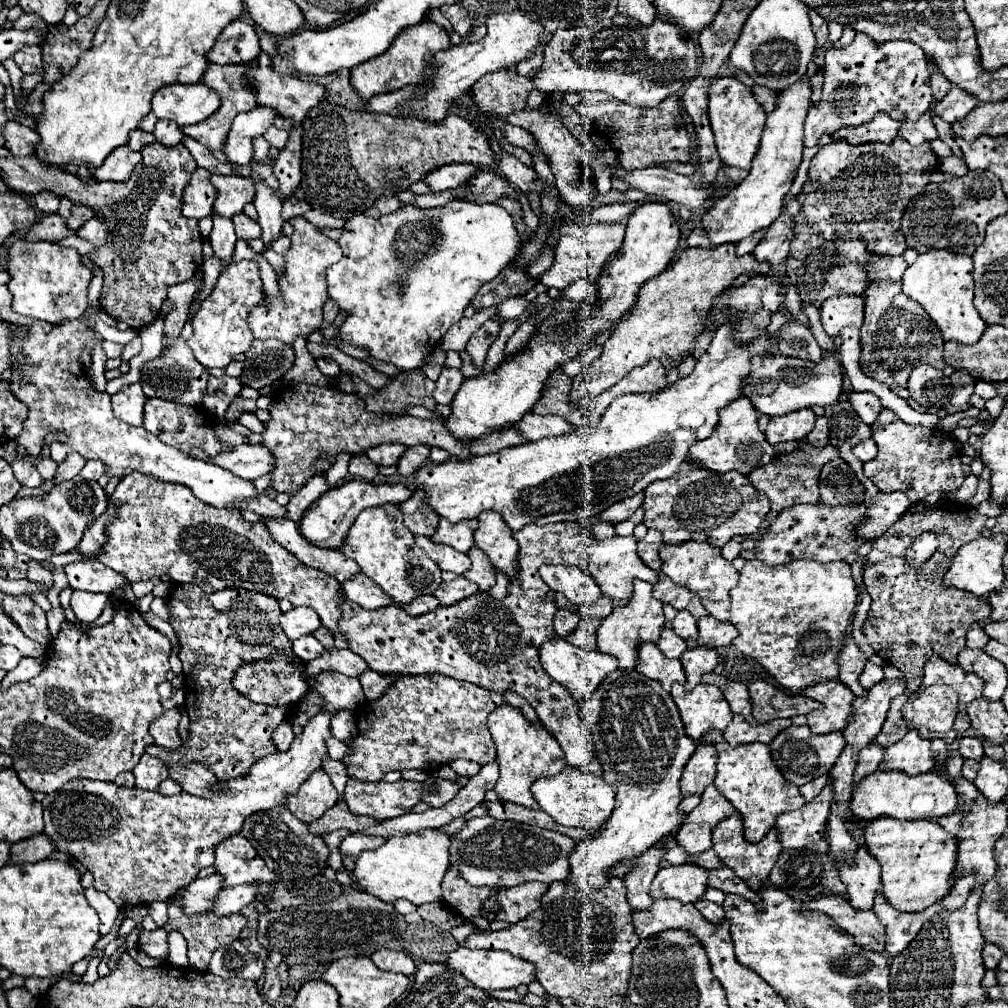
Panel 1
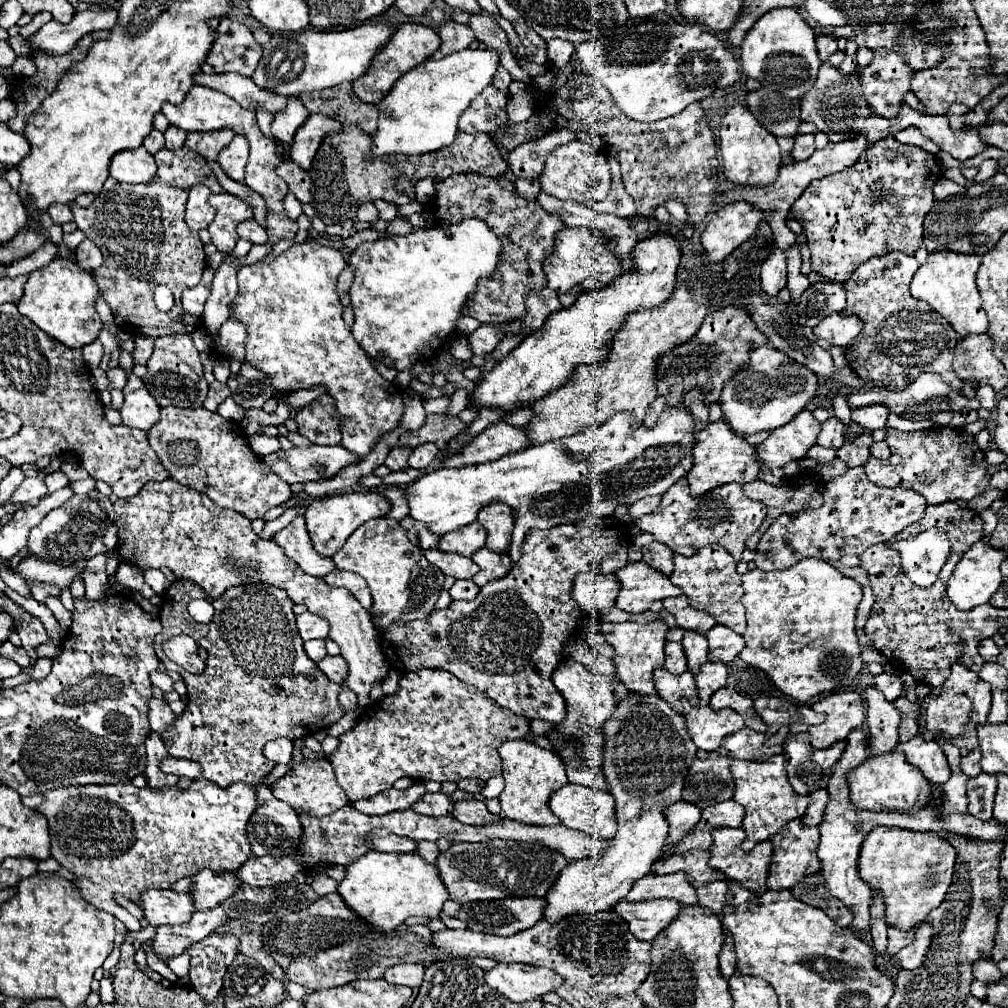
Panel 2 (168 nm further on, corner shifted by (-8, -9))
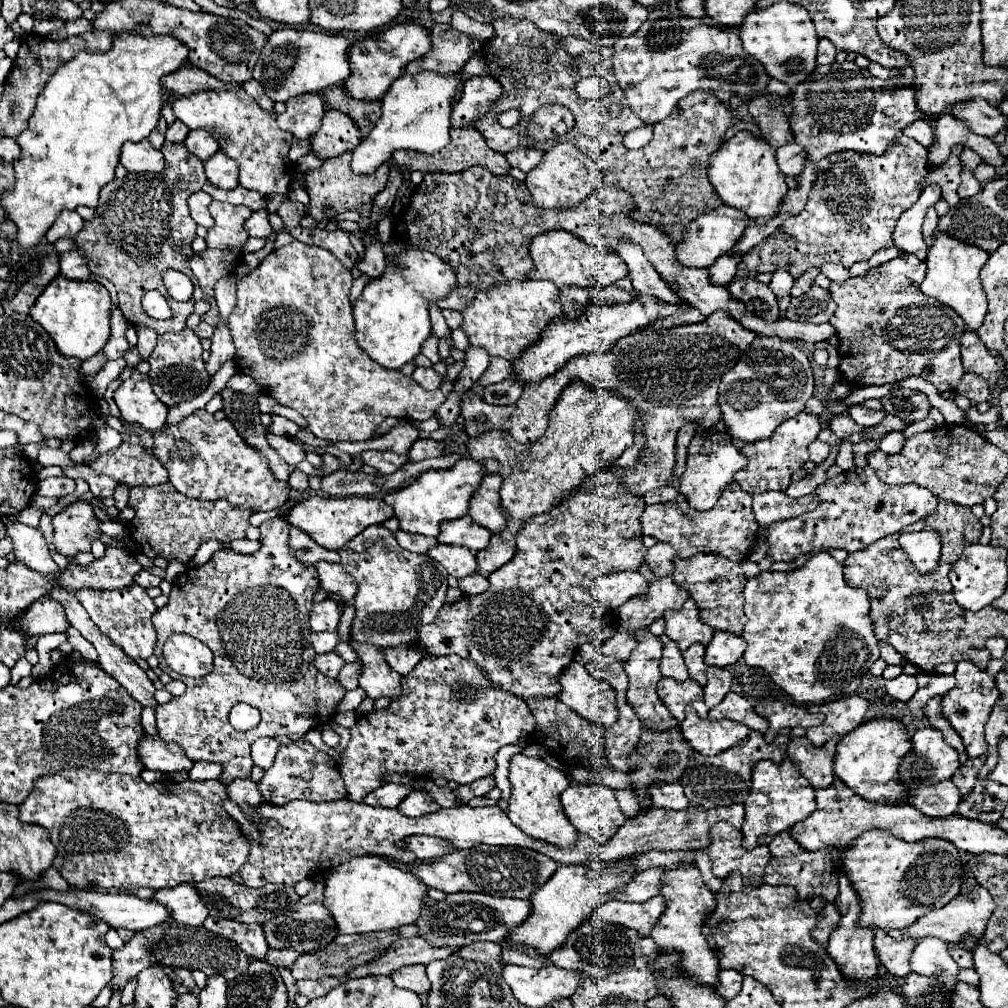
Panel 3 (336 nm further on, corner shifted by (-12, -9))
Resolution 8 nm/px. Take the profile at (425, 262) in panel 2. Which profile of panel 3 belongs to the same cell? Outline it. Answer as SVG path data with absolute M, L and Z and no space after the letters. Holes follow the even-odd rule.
M405 246L401 252L387 256L387 268L381 276L369 280L363 288L361 298L353 306L355 318L355 338L359 346L383 368L399 370L403 364L411 362L423 348L425 340L431 336L431 320L429 320L429 306L445 300L457 288L457 270L439 258L433 252Z

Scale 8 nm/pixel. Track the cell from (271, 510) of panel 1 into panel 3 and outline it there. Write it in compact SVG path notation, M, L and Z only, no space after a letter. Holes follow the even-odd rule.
M295 526L289 528L289 546L291 546L289 550L295 554L295 558L301 564L317 566L317 562L321 562L321 560L325 560L325 562L339 562L339 552L325 550L323 546L319 546L303 530L299 530Z

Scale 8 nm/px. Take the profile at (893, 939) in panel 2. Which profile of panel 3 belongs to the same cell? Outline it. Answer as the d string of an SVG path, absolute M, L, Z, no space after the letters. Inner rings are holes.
M979 886L979 888L975 888L973 896L957 896L957 898L953 898L953 902L943 906L941 910L931 910L929 914L917 918L917 922L913 922L913 926L909 926L909 930L891 930L889 934L895 940L907 940L907 938L919 940L925 936L937 936L945 942L957 942L965 934L977 934L977 938L979 938L985 932L985 924L993 912L993 908L995 908L993 896L983 886Z

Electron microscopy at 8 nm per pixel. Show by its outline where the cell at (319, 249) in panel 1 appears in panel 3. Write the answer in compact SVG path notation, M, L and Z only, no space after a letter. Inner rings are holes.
M293 240L267 254L253 272L237 282L237 306L229 316L229 328L237 348L235 362L239 372L251 376L263 394L303 414L317 438L367 442L377 438L381 422L389 416L419 422L431 418L445 402L445 396L441 390L423 390L411 376L403 376L399 370L379 366L359 348L353 334L355 322L349 304L351 284L351 270L337 262L329 250Z

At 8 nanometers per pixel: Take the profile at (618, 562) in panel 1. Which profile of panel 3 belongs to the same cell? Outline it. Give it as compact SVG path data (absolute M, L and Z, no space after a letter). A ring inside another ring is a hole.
M671 576L659 578L649 584L647 594L629 598L617 608L617 620L625 628L647 628L655 618L661 618L665 610L679 610L689 598L689 592L673 582Z

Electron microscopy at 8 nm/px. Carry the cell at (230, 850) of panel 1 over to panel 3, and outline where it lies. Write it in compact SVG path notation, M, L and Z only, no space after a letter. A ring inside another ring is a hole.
M181 884L169 890L159 890L153 900L169 906L171 918L179 920L181 924L201 926L209 916L209 910L193 884Z

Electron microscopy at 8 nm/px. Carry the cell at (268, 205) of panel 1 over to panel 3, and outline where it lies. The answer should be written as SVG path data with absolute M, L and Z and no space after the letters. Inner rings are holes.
M191 92L171 102L173 114L189 130L211 130L219 138L221 150L239 162L239 184L259 192L261 196L287 194L293 178L293 167L287 152L293 136L281 132L273 112L263 112L249 94L239 92Z

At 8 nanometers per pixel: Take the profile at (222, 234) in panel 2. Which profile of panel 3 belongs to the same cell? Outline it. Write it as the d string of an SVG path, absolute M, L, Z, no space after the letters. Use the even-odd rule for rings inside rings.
M213 200L213 202L209 204L209 212L211 212L211 216L213 216L213 220L215 220L215 226L209 230L209 234L207 234L207 238L205 238L207 250L201 252L201 254L195 254L195 256L191 258L191 270L193 270L195 278L199 280L201 290L203 290L207 296L213 296L213 286L215 286L215 282L217 282L219 278L223 278L225 274L231 274L233 268L239 264L237 260L241 260L241 256L243 256L241 246L243 246L243 242L249 238L249 236L245 234L245 230L243 230L243 224L245 224L245 220L247 220L253 212L251 212L249 208L245 208L245 206L233 206L233 204L229 204L229 202L217 202L217 200Z

